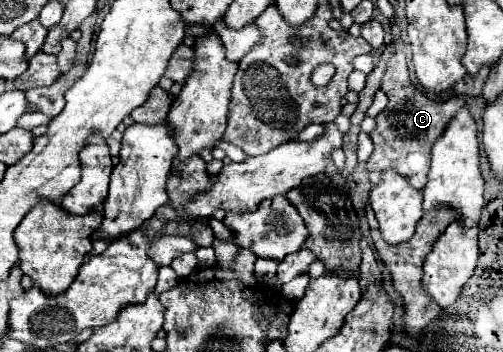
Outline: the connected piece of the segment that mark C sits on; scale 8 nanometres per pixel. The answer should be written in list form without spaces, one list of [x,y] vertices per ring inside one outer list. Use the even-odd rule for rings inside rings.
[[[402,41],[394,43],[394,53],[388,61],[386,73],[382,77],[380,89],[388,95],[388,105],[376,117],[376,127],[370,131],[370,139],[374,141],[374,153],[366,163],[368,171],[382,171],[382,169],[396,169],[404,175],[410,185],[422,189],[426,185],[426,175],[430,169],[430,149],[434,141],[442,135],[454,113],[464,105],[464,97],[450,97],[446,101],[436,101],[424,95],[410,79],[406,67],[406,53]],[[400,129],[404,135],[400,135]]]

